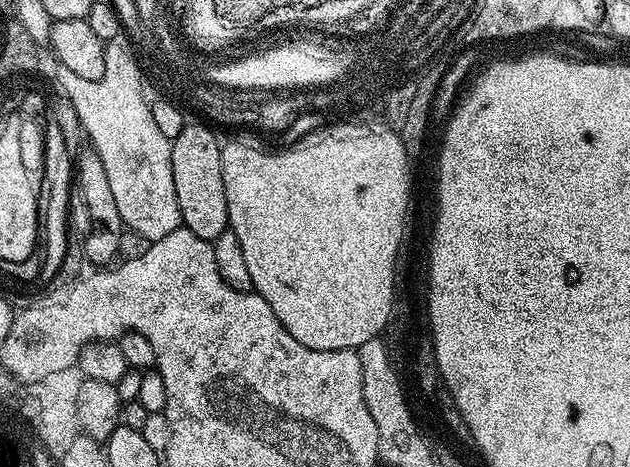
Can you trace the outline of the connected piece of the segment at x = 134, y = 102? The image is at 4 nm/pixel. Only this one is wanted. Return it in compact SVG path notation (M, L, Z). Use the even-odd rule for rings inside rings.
M121 42L106 44L104 53L104 73L93 83L70 81L60 89L61 94L70 99L75 106L82 130L87 140L91 139L92 149L100 157L104 165L104 173L108 173L108 182L112 188L112 198L116 200L116 209L120 209L123 224L129 230L140 233L140 237L148 240L168 237L168 233L182 226L180 205L176 205L176 185L172 181L172 157L170 145L172 140L160 133L156 121L150 112L151 100L142 96L142 79L144 71L136 58L135 52L121 47Z

